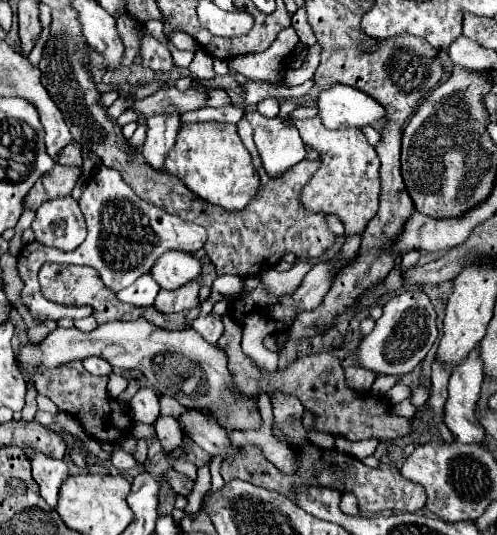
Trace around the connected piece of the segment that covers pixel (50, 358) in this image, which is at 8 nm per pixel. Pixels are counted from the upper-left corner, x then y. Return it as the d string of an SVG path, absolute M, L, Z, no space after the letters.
M142 317L136 321L110 321L98 325L98 329L90 333L82 333L76 327L58 327L40 345L22 345L18 361L30 371L30 375L34 375L36 367L54 369L62 363L84 359L90 355L98 355L118 369L138 369L146 377L150 387L154 387L162 395L166 393L174 397L186 407L208 409L226 431L246 431L260 427L260 413L256 403L232 391L232 377L228 373L228 359L224 351L200 339L194 329L168 331L148 323Z

